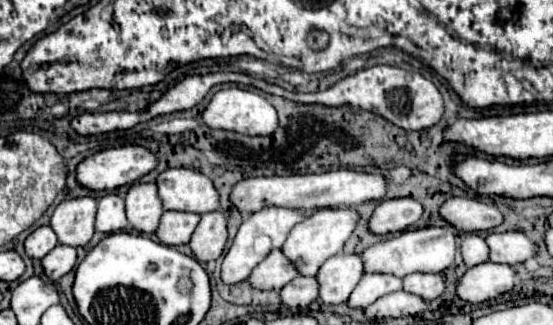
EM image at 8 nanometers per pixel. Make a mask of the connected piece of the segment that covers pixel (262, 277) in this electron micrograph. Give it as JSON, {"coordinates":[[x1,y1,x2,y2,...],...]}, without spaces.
{"coordinates":[[272,250,248,276,248,282,258,290,280,290,286,282,294,280,298,272,294,264,282,254,282,250]]}

